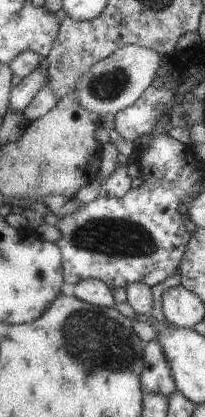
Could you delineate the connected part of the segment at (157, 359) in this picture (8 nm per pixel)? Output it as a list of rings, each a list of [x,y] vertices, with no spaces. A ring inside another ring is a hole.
[[[149,340],[143,346],[144,364],[140,373],[143,393],[160,393],[168,396],[176,387],[168,361],[157,340]]]

